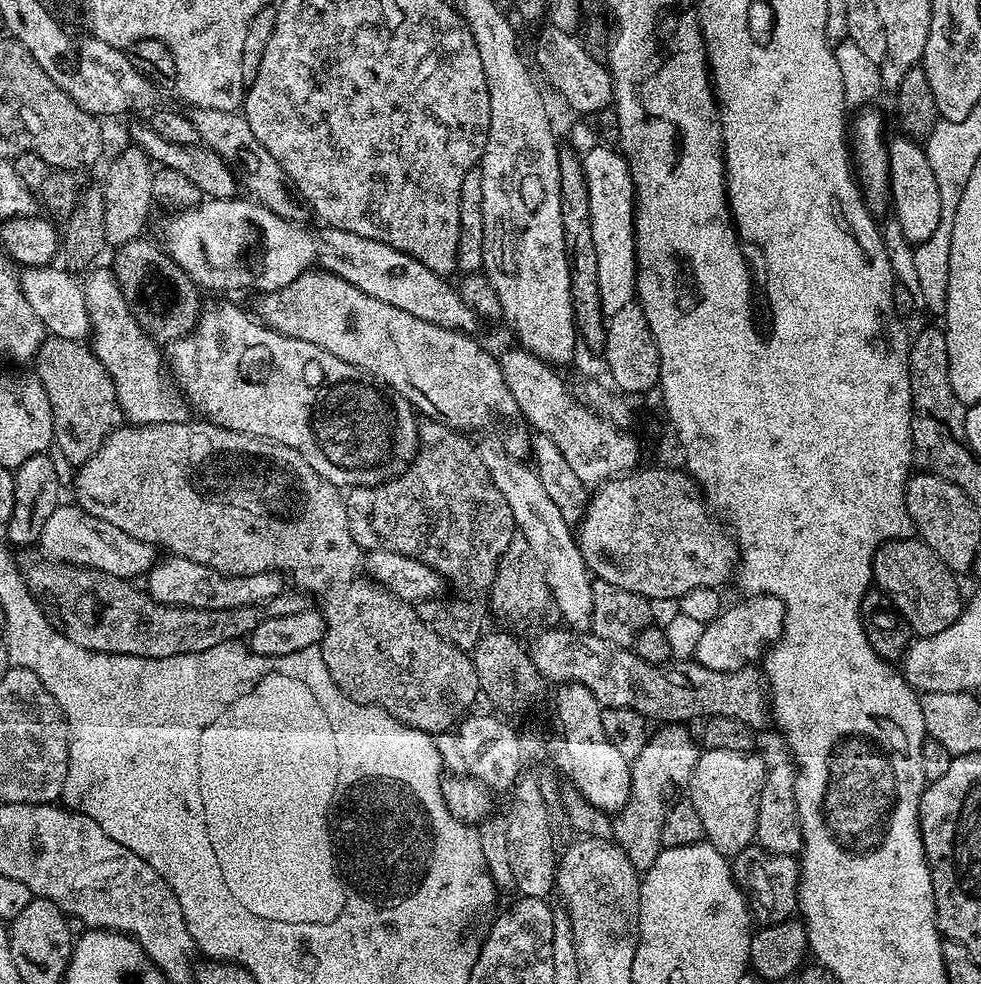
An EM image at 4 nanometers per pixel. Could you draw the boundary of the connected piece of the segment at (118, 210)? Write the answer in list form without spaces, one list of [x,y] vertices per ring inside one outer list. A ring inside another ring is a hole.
[[[127,145],[110,164],[104,184],[100,186],[103,194],[103,230],[107,245],[117,248],[128,241],[137,239],[148,216],[150,204],[154,202],[151,161],[136,145]]]

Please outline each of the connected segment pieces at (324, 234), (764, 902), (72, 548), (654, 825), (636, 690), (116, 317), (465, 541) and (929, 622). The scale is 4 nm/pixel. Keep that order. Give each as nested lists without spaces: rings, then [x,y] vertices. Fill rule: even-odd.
[[[270,210],[252,212],[252,216],[256,216],[256,224],[252,224],[252,232],[244,236],[244,240],[248,240],[248,248],[244,248],[244,252],[250,253],[253,258],[257,289],[285,288],[306,271],[306,266],[316,265],[358,286],[358,290],[370,294],[370,298],[379,298],[382,302],[390,302],[390,306],[398,306],[398,310],[406,310],[406,314],[414,314],[414,318],[469,334],[477,331],[477,314],[460,297],[459,291],[453,285],[451,288],[441,273],[422,266],[422,262],[410,254],[394,246],[386,246],[386,242],[374,242],[374,238],[350,234],[350,230],[324,226],[321,232],[315,232],[312,228],[300,228],[304,226],[283,220]]]
[[[753,842],[742,849],[737,856],[731,857],[732,873],[744,895],[748,898],[748,911],[751,912],[753,921],[757,925],[777,924],[789,919],[797,911],[800,899],[800,861],[796,856],[786,854],[774,854],[767,852],[765,848]]]
[[[61,502],[56,507],[46,526],[42,526],[38,544],[44,547],[43,555],[49,560],[75,564],[81,568],[97,568],[100,572],[125,578],[143,577],[152,571],[153,564],[158,560],[156,545],[134,538],[118,530],[118,526],[102,522],[102,518],[86,514],[86,510],[82,510],[75,502]]]
[[[682,724],[665,725],[660,732],[656,731],[649,737],[646,746],[642,748],[638,758],[631,761],[631,794],[627,799],[626,806],[613,819],[613,839],[620,849],[626,854],[630,863],[638,872],[645,872],[654,864],[657,854],[663,848],[662,827],[666,822],[666,814],[673,802],[677,799],[678,788],[687,787],[688,781],[692,779],[694,766],[700,753],[699,745],[695,744],[691,734]]]
[[[549,626],[537,631],[530,644],[534,666],[545,681],[581,684],[594,694],[604,708],[626,706],[638,714],[660,722],[689,722],[695,716],[738,718],[754,730],[770,724],[770,689],[759,667],[749,666],[736,672],[708,669],[695,659],[675,660],[652,665],[631,647],[611,644],[588,630]]]
[[[89,271],[88,281],[83,281],[82,284],[88,311],[90,347],[114,384],[121,417],[132,426],[185,423],[189,419],[189,405],[175,391],[170,392],[164,385],[166,360],[161,349],[160,352],[156,349],[159,348],[157,341],[146,335],[132,315],[111,271],[96,271]]]
[[[429,419],[419,425],[419,430],[416,459],[402,475],[385,484],[347,489],[344,505],[350,530],[361,549],[406,554],[438,570],[449,585],[457,584],[464,592],[487,593],[494,582],[498,562],[516,532],[510,506],[506,506],[502,490],[494,486],[494,478],[490,478],[490,470],[486,470],[486,462],[482,462],[480,457],[480,448],[472,445],[463,431]]]
[[[911,536],[900,540],[885,540],[874,554],[872,579],[879,591],[892,599],[892,607],[904,617],[911,631],[917,636],[933,636],[952,626],[963,612],[964,594],[960,592],[957,575],[919,537]]]

